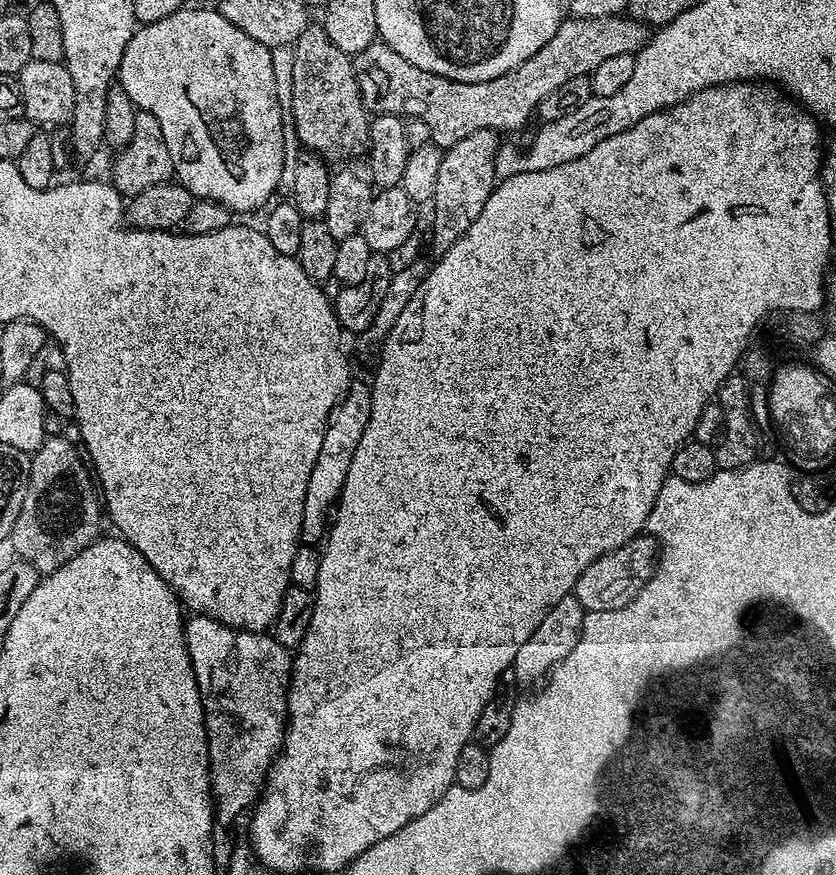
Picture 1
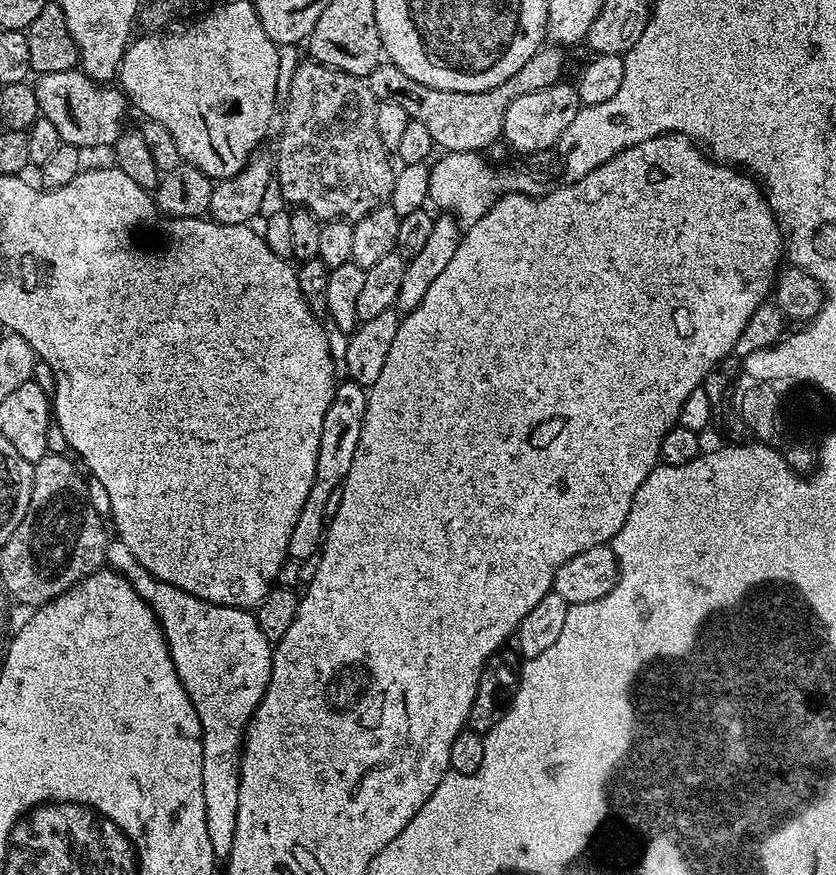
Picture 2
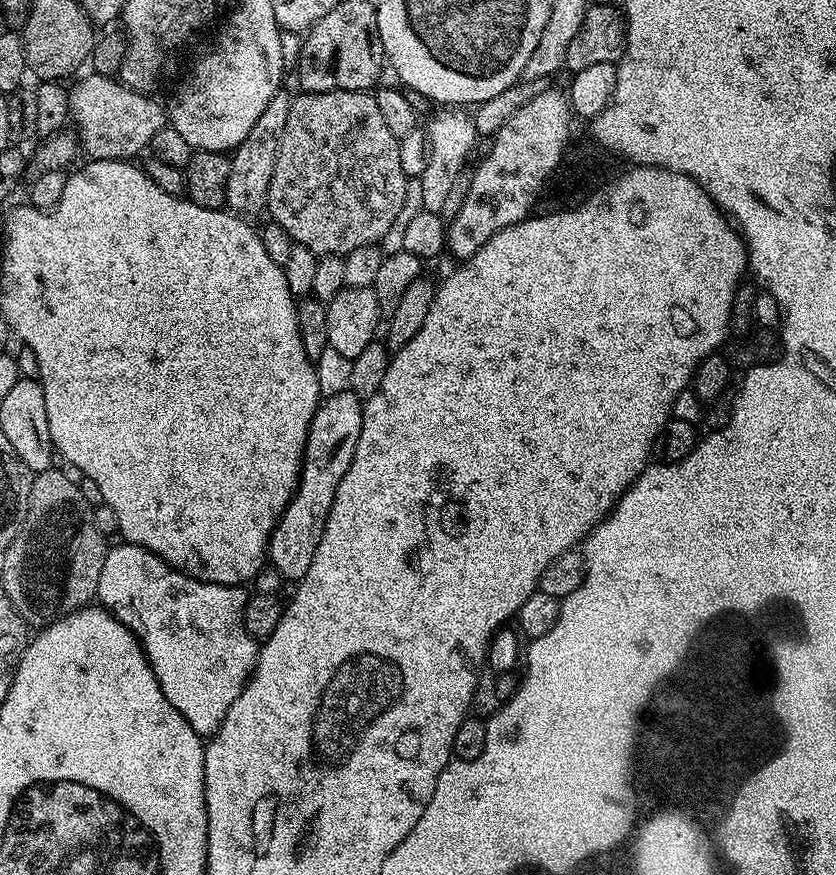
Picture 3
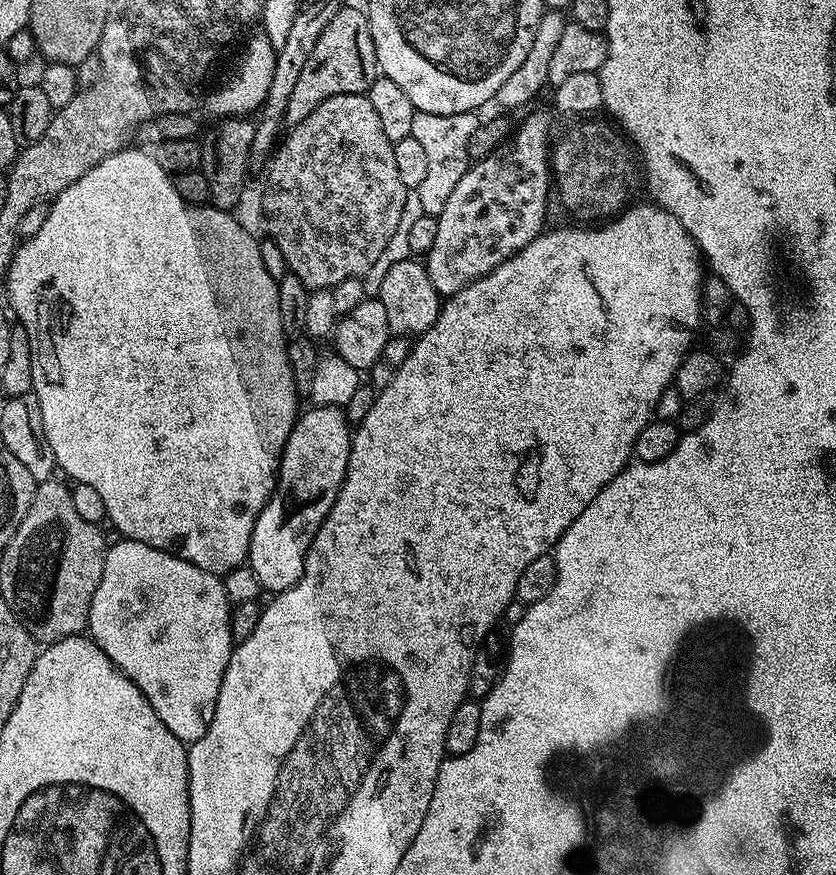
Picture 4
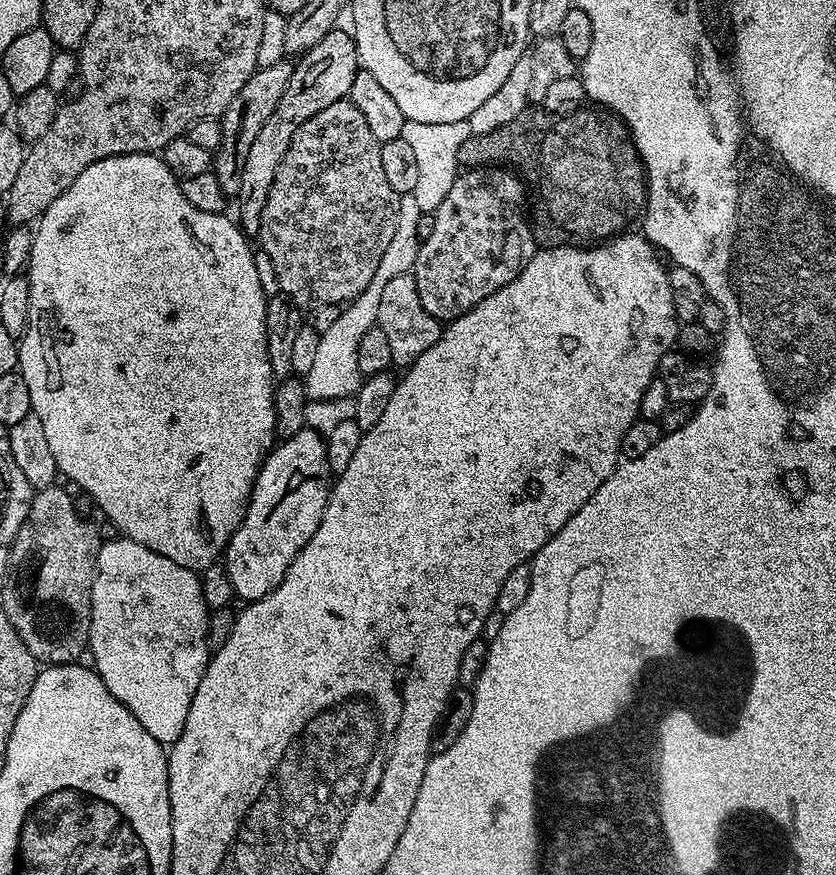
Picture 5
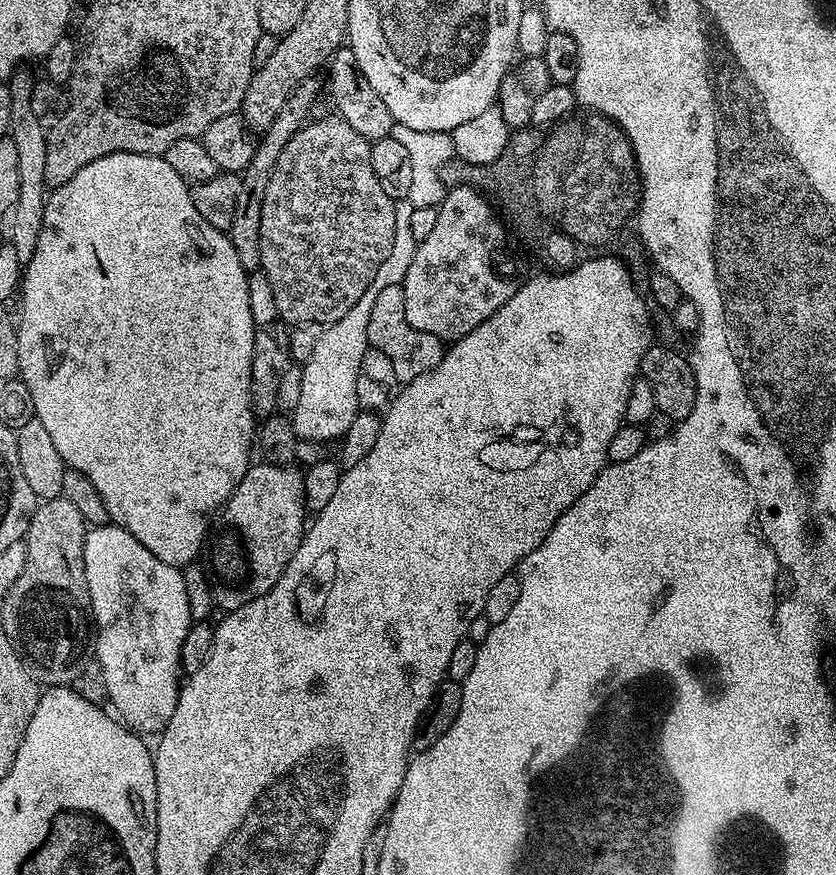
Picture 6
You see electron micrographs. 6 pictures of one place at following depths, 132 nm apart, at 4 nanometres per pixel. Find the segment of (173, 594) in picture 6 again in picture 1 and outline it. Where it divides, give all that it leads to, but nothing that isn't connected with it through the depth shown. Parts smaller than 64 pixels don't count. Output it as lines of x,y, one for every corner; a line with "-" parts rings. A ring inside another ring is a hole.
193,615
184,625
184,641
188,644
188,653
190,654
190,662
194,670
194,678
198,682
198,690
200,691
202,706
204,707
204,725
208,735
208,763
210,765
213,793
220,794
220,791
224,788
225,756
228,759
228,784
232,787
228,792
229,798
237,800
240,804
255,805
258,797
261,795
262,785
267,781
272,766
276,762
276,757
281,755
284,747
284,733
288,723
288,686
292,682
293,657
290,655
289,649
283,648
271,634
263,632
237,632
235,628
230,628
228,625
222,624
220,621
209,616

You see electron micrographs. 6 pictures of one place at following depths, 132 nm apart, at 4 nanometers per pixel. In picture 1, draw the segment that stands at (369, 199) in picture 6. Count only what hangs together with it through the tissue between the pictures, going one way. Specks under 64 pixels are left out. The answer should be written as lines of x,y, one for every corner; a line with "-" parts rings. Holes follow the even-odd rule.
309,23
302,34
298,34
296,43
291,45
292,52
292,81
288,88
292,91
292,97
287,97
286,108
290,113
290,124
296,127
296,136
305,144
307,151
313,153
325,161
344,160
347,156
356,156
365,151
368,142
368,125
370,113
365,108
356,75
352,69
353,57
347,52
338,50
334,42
326,34
326,30
319,23

